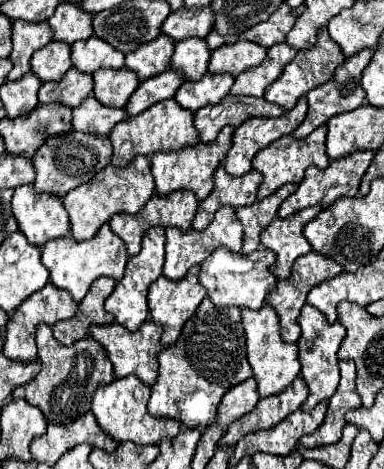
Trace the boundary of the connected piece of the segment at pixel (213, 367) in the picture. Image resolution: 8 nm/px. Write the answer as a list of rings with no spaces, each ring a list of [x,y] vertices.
[[[204,297],[194,317],[190,317],[178,341],[158,353],[160,373],[152,385],[148,413],[154,417],[172,417],[188,429],[204,431],[216,419],[216,407],[222,395],[252,377],[246,359],[246,335],[242,327],[240,307],[214,307]]]

